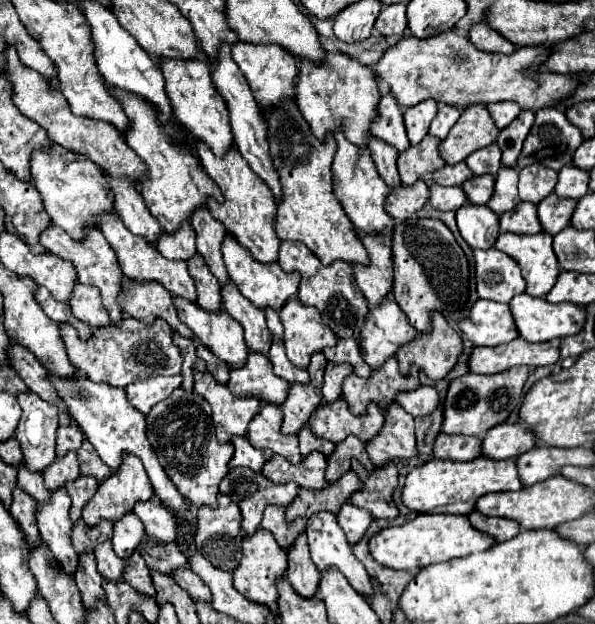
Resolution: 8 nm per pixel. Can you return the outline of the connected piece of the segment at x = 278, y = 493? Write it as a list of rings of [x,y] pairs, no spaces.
[[[239,467],[229,471],[229,475],[221,481],[221,493],[229,495],[239,507],[241,507],[241,515],[243,515],[243,533],[249,537],[253,535],[259,527],[261,527],[261,515],[265,511],[267,505],[279,505],[279,507],[289,507],[293,503],[293,499],[297,497],[299,487],[295,483],[269,483],[269,479],[265,479],[263,475],[253,473],[247,467]]]

